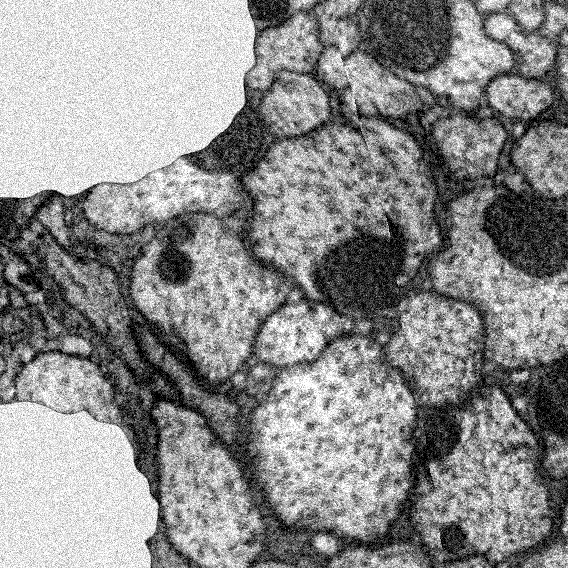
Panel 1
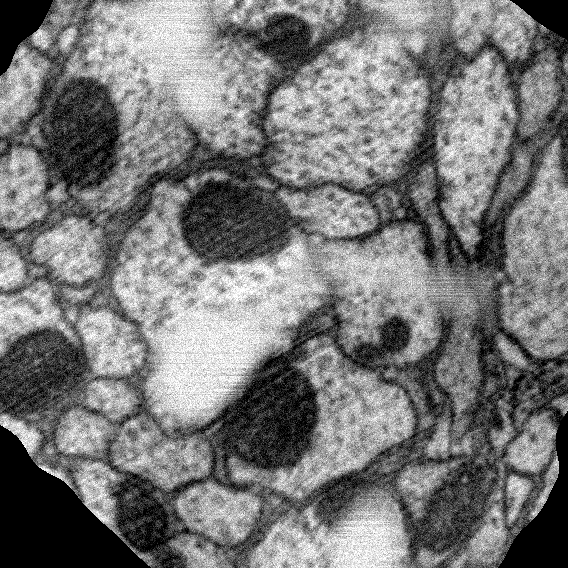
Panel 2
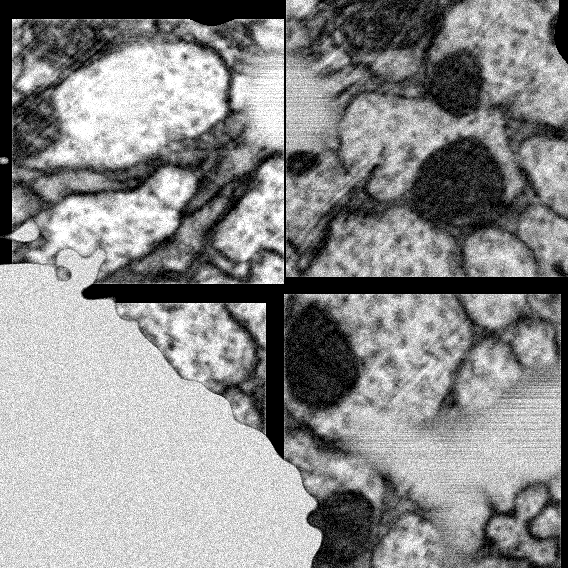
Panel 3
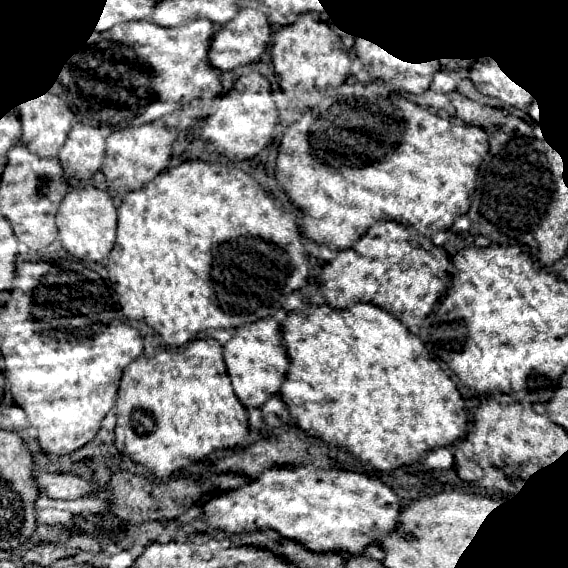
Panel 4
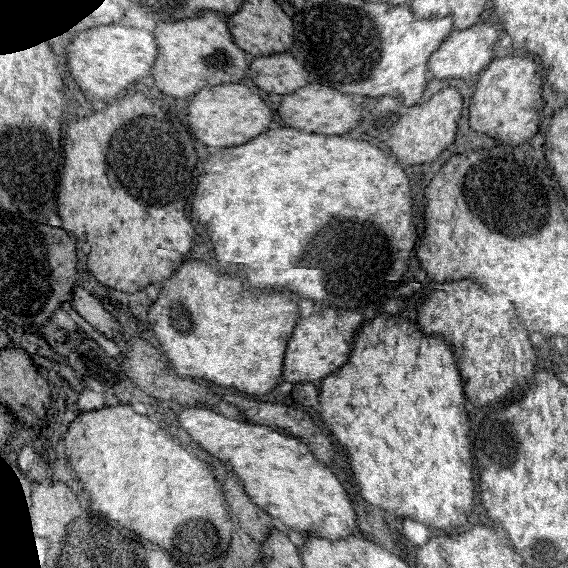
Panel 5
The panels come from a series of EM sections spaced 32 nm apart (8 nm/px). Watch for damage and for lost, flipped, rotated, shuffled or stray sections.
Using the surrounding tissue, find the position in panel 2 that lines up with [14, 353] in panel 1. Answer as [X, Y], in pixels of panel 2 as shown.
[559, 373]

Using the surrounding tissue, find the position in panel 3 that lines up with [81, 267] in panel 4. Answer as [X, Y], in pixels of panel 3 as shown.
[478, 219]

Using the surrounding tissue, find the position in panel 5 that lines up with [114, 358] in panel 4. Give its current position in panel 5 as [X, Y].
[159, 238]

